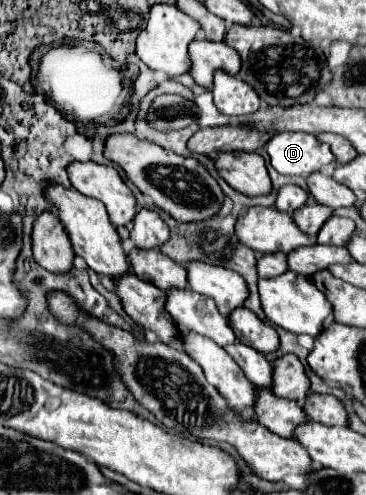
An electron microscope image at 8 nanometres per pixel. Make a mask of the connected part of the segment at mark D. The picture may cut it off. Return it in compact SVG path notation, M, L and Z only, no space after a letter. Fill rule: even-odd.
M279 132L271 136L267 152L271 166L285 176L307 176L335 160L327 144L319 142L315 134L305 132Z

